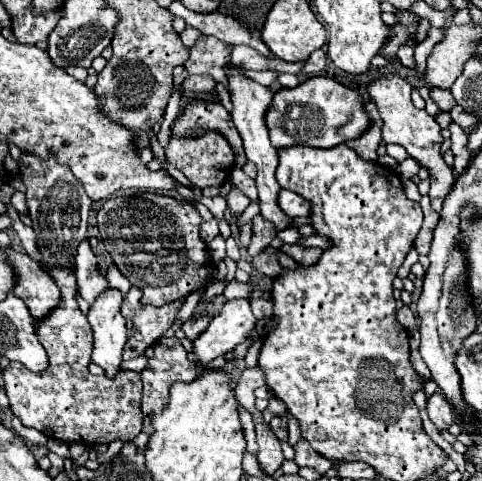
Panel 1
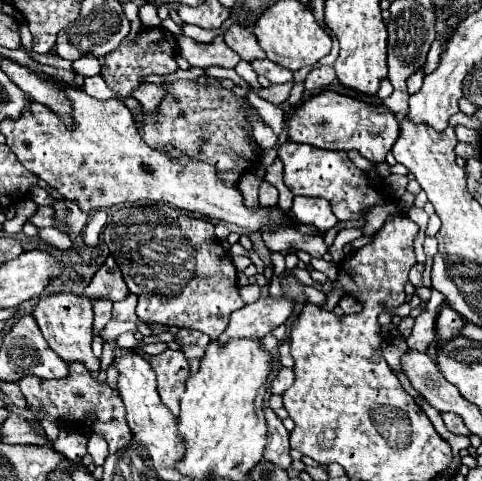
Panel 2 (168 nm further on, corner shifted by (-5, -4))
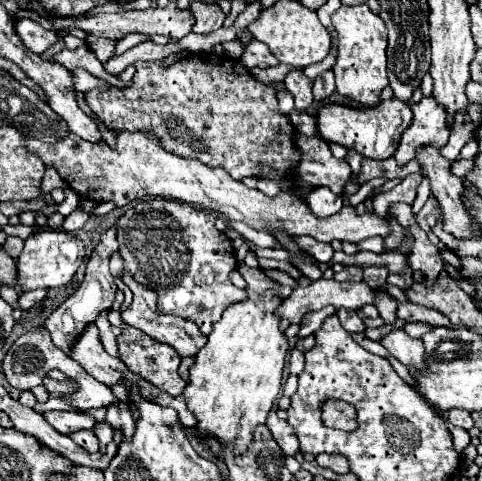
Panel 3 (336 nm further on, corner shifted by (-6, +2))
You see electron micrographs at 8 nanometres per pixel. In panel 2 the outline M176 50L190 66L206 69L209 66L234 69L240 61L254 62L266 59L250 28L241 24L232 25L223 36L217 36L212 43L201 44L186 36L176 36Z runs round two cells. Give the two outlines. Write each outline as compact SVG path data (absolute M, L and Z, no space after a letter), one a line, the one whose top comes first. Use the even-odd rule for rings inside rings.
M241 24L232 25L223 36L226 45L235 51L241 60L251 63L257 59L266 59L265 51L259 46L259 42L250 28Z
M176 36L176 50L190 66L206 69L209 66L234 69L242 61L239 55L226 45L224 36L217 36L212 43L201 44L186 36Z

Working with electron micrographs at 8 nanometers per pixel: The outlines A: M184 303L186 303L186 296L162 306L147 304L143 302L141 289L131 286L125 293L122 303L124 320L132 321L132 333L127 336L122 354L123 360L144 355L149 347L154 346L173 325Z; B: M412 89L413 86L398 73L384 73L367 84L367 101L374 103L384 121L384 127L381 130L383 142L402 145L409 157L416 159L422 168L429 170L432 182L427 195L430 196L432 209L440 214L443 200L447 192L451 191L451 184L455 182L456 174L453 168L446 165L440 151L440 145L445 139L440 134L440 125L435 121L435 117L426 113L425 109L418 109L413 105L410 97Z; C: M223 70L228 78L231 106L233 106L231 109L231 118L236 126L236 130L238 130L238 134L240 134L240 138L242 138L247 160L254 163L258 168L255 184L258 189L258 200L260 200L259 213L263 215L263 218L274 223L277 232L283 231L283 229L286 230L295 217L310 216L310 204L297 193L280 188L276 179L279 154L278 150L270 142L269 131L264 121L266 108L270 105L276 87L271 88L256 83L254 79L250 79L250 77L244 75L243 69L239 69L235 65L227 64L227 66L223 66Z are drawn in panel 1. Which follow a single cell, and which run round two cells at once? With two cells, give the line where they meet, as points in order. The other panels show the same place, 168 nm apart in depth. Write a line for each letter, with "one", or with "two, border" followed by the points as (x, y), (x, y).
A: one
B: one
C: two, border (281, 188), (276, 197), (277, 206), (292, 219)

